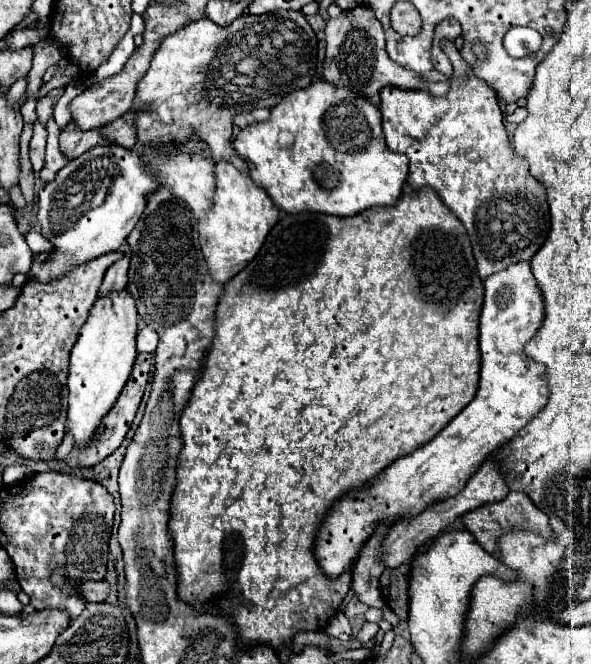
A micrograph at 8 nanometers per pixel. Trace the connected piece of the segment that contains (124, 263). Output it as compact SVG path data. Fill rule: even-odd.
M124 253L124 259L112 263L104 275L102 287L100 287L100 295L106 295L110 291L120 291L128 285L128 265L130 265L130 253Z

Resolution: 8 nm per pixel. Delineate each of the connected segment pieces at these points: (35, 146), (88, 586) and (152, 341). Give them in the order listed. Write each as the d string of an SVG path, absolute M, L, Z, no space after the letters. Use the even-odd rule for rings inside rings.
M36 121L34 123L34 137L30 141L30 159L34 165L34 171L38 173L44 167L44 149L46 149L46 127Z
M84 581L82 587L82 597L86 597L86 601L106 601L108 599L108 583L102 581Z
M142 327L138 331L138 353L154 353L158 345L158 335L150 327Z

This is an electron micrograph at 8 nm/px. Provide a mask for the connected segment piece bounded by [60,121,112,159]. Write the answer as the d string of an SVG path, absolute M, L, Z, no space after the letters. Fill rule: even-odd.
M72 121L60 129L60 151L68 159L76 159L78 155L90 151L96 145L112 145L108 139L102 137L100 129L82 131Z

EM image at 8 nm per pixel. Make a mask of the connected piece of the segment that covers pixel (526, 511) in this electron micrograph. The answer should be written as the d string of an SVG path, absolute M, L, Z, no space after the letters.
M512 493L502 501L488 503L488 505L482 505L482 507L474 509L472 513L466 513L464 515L464 525L488 553L500 553L496 541L502 535L506 535L508 531L532 531L532 533L536 533L544 539L552 539L552 533L554 533L550 529L548 515L542 513L538 507L534 507L534 503L524 493Z

